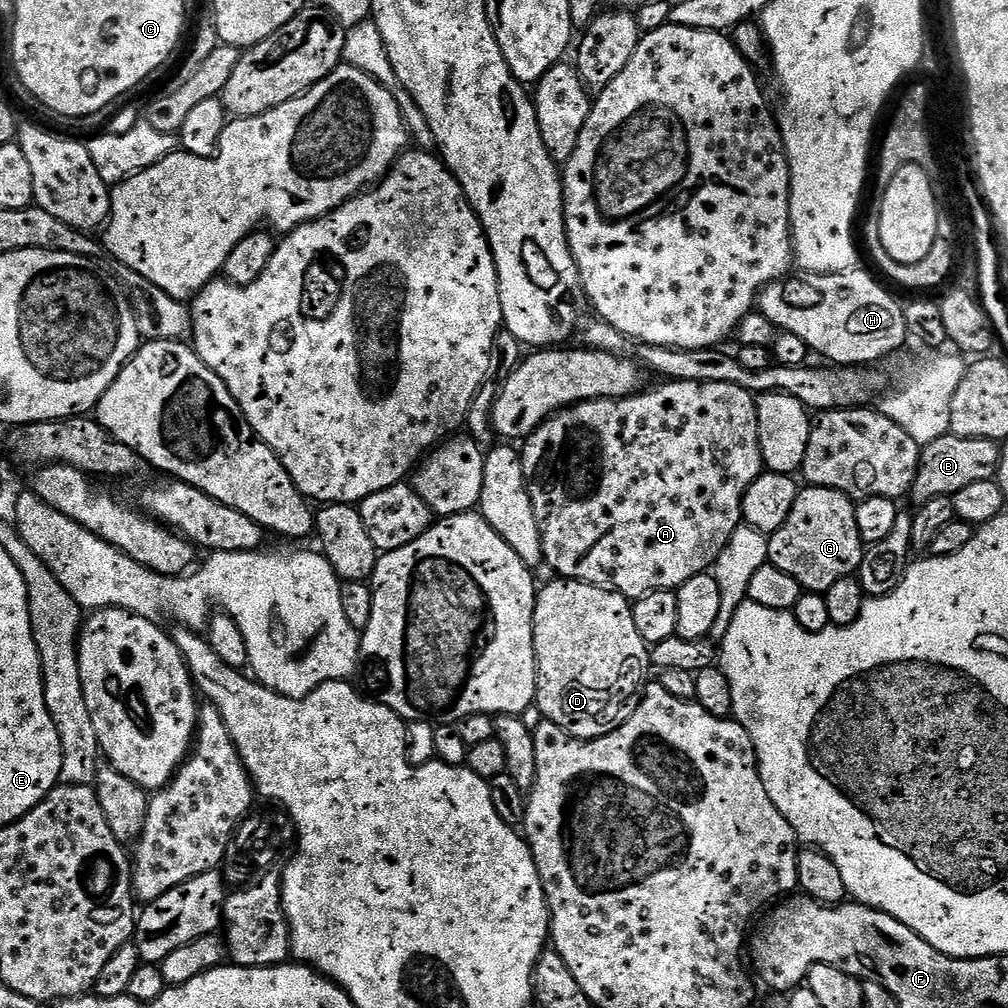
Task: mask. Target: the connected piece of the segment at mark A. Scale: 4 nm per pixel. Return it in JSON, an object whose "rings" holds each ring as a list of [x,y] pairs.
{"rings":[[[660,382],[657,388],[645,387],[633,396],[617,400],[587,400],[564,408],[545,420],[522,444],[525,469],[531,470],[528,482],[530,502],[534,506],[534,518],[542,534],[544,564],[552,567],[557,577],[593,584],[621,592],[628,601],[634,602],[651,592],[681,588],[690,578],[709,571],[722,554],[737,527],[742,524],[742,502],[746,490],[765,471],[760,449],[760,423],[756,409],[757,397],[742,390],[742,386],[730,386],[730,382]]]}

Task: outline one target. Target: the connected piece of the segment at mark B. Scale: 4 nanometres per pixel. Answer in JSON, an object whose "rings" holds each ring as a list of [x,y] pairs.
{"rings":[[[951,434],[923,445],[920,469],[914,478],[911,499],[916,499],[915,503],[922,505],[939,496],[953,497],[958,490],[971,486],[974,482],[995,480],[1000,465],[1000,449],[1001,445],[994,440],[962,438]]]}

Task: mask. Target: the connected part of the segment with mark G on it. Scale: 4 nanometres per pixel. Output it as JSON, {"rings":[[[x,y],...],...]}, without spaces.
{"rings":[[[804,486],[797,491],[794,510],[790,510],[790,518],[777,532],[773,532],[768,539],[767,563],[778,566],[790,578],[800,583],[801,589],[809,592],[826,593],[834,582],[847,576],[856,576],[863,562],[866,545],[858,534],[858,518],[856,517],[856,504],[844,493],[836,489]]]}

